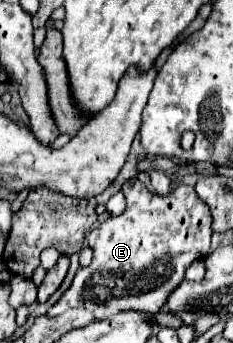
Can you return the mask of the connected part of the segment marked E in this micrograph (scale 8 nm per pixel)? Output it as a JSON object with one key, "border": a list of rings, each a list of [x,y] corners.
{"border":[[[132,177],[122,185],[122,193],[126,197],[126,211],[118,217],[110,217],[100,223],[88,235],[88,245],[94,251],[92,263],[84,269],[78,269],[72,287],[64,293],[64,297],[48,311],[48,315],[58,315],[72,307],[88,309],[96,315],[96,319],[108,319],[120,311],[138,309],[144,313],[158,313],[166,303],[170,291],[184,279],[188,265],[196,259],[204,259],[210,249],[210,209],[198,201],[194,187],[178,185],[166,197],[158,197],[152,193],[138,177]]]}

